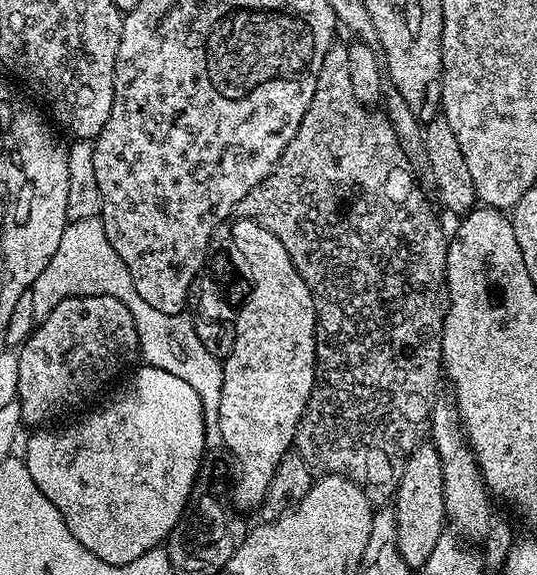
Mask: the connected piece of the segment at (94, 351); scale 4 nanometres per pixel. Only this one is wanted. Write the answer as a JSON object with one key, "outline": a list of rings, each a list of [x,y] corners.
{"outline":[[[99,294],[62,300],[46,317],[37,321],[31,336],[19,347],[18,353],[20,359],[16,402],[21,408],[20,421],[27,425],[29,422],[32,428],[36,428],[51,423],[48,421],[59,410],[76,406],[95,390],[102,389],[115,374],[123,375],[140,358],[140,341],[138,328],[134,328],[134,316],[130,316],[130,308],[126,308],[126,304],[122,304],[122,300],[114,296]]]}

